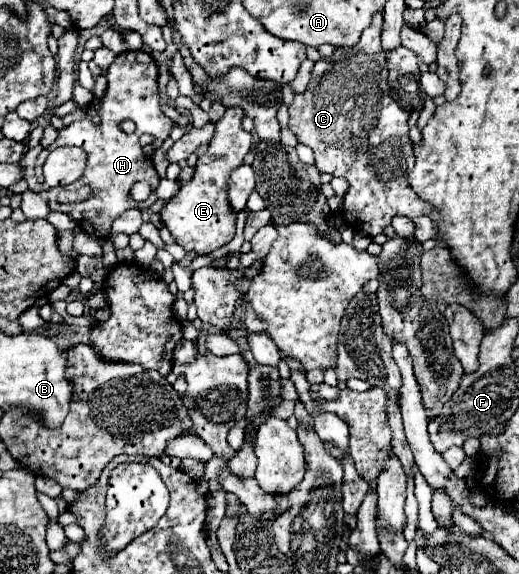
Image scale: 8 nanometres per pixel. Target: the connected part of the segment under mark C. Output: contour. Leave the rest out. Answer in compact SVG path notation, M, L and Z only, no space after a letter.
M371 23L363 31L355 47L335 49L333 57L319 59L315 63L307 91L301 95L295 95L293 103L289 105L289 129L295 133L299 143L313 149L315 161L317 161L315 167L323 173L341 175L349 181L349 191L343 199L343 217L347 225L355 233L361 231L363 235L369 235L369 237L377 237L379 233L383 233L385 227L391 225L391 219L395 215L405 215L411 221L415 221L421 215L439 219L439 211L433 209L431 203L423 201L407 181L415 165L413 143L409 139L409 127L407 127L409 115L389 97L387 61L385 61L385 53L381 51L379 33L381 33L381 27Z

